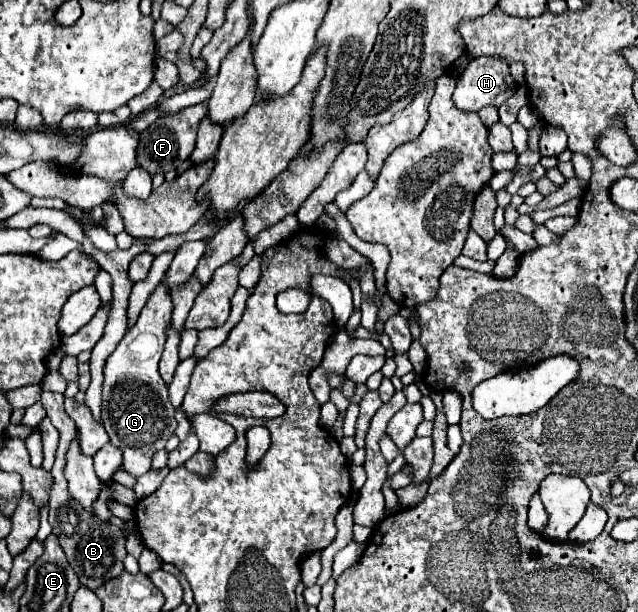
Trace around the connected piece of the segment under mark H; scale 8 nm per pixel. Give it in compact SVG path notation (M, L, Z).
M478 56L460 74L452 100L460 110L478 112L484 106L500 106L514 92L516 92L516 82L514 82L512 74L510 74L508 62L504 58L500 58L500 56Z

